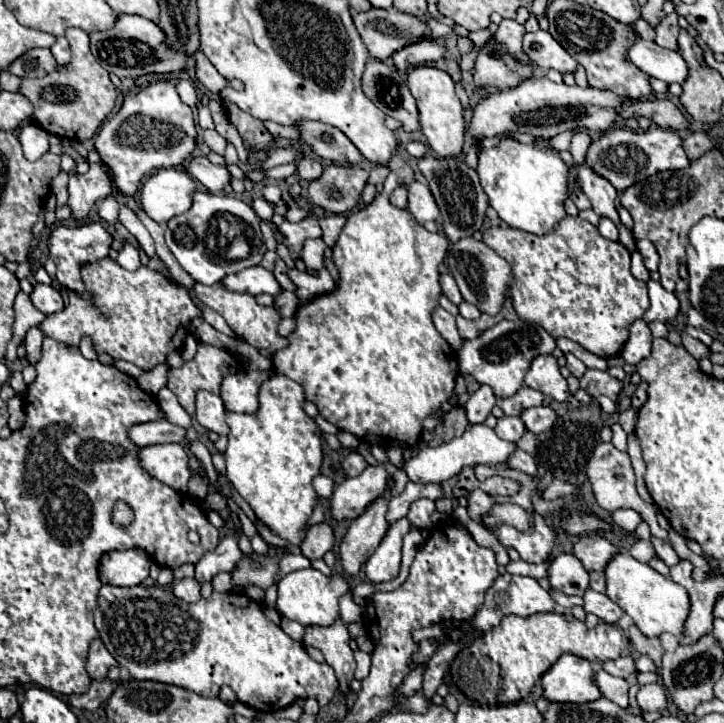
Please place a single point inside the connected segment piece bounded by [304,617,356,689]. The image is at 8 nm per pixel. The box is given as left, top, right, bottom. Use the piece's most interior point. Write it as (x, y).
(334, 641)

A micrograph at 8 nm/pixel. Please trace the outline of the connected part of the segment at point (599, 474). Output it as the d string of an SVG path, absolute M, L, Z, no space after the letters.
M598 443L590 461L588 461L588 469L586 469L586 475L588 475L588 481L592 485L592 491L594 491L594 497L598 501L598 505L602 509L606 509L608 513L614 513L616 509L622 509L622 507L630 507L630 509L636 509L638 513L642 513L642 517L646 519L646 523L650 525L650 533L658 539L662 539L664 543L670 543L668 539L668 531L664 531L658 521L656 521L656 511L652 505L644 503L638 493L636 493L636 487L634 487L634 471L632 471L632 465L630 465L630 457L628 453L622 453L618 451L612 443Z

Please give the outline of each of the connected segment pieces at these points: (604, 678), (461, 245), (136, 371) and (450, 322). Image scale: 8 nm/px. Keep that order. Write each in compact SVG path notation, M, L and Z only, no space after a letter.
M594 667L594 685L600 689L602 697L610 699L620 707L628 707L628 683L622 677L612 677L600 667Z
M464 237L458 243L452 245L452 251L446 261L450 273L454 275L460 293L464 301L476 305L480 311L496 315L502 309L504 297L506 297L506 287L512 281L512 269L506 259L496 255L486 243L476 241L474 237Z
M116 360L114 361L113 365L117 369L120 369L120 371L122 371L123 373L126 373L127 375L130 375L131 377L134 378L138 378L143 373L145 373L145 371L142 370L141 368L124 360Z
M436 307L436 309L432 311L432 321L434 321L438 333L440 333L454 349L458 349L458 347L462 345L462 337L458 335L458 329L456 329L456 323L454 323L454 315L446 313L442 307Z

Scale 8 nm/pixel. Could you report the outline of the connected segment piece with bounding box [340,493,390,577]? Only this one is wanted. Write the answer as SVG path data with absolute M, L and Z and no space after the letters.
M386 493L384 497L374 501L366 509L366 513L362 513L358 519L354 519L350 523L348 533L340 545L342 571L346 577L356 577L360 573L360 567L376 551L378 543L382 541L384 533L388 531L388 523L384 521L388 497L390 497L390 493Z

